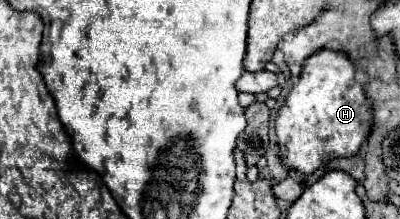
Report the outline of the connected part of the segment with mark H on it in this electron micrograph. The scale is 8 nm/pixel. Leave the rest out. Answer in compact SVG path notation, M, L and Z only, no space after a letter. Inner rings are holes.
M321 49L313 53L277 113L277 141L283 165L313 173L335 157L353 157L373 127L373 109L365 85L355 81L355 65L343 51Z

